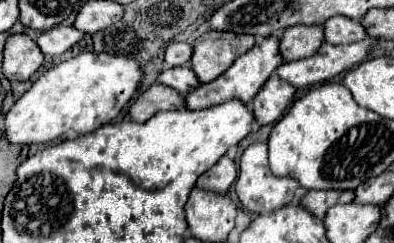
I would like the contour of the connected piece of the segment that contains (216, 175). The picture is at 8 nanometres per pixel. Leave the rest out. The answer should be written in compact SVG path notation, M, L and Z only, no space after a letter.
M223 156L215 166L211 166L205 174L199 176L195 188L201 190L211 190L217 194L227 194L231 184L237 178L237 166L233 160L229 160L227 156Z

